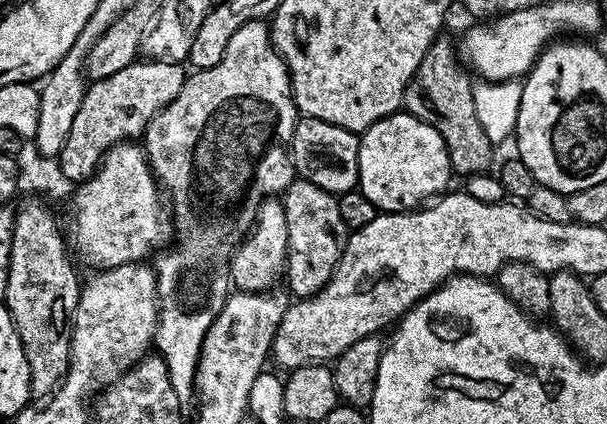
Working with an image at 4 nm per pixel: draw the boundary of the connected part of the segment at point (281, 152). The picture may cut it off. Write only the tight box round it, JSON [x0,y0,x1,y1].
[144,19,296,407]

